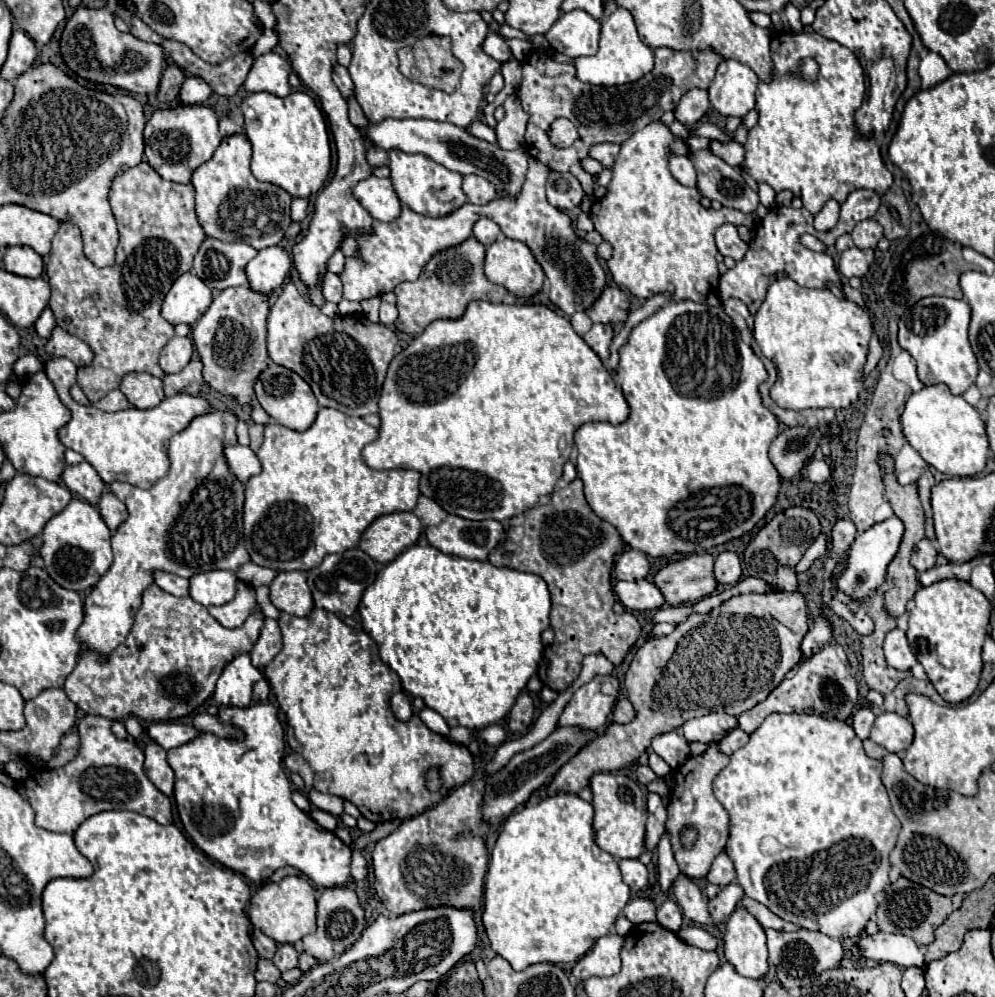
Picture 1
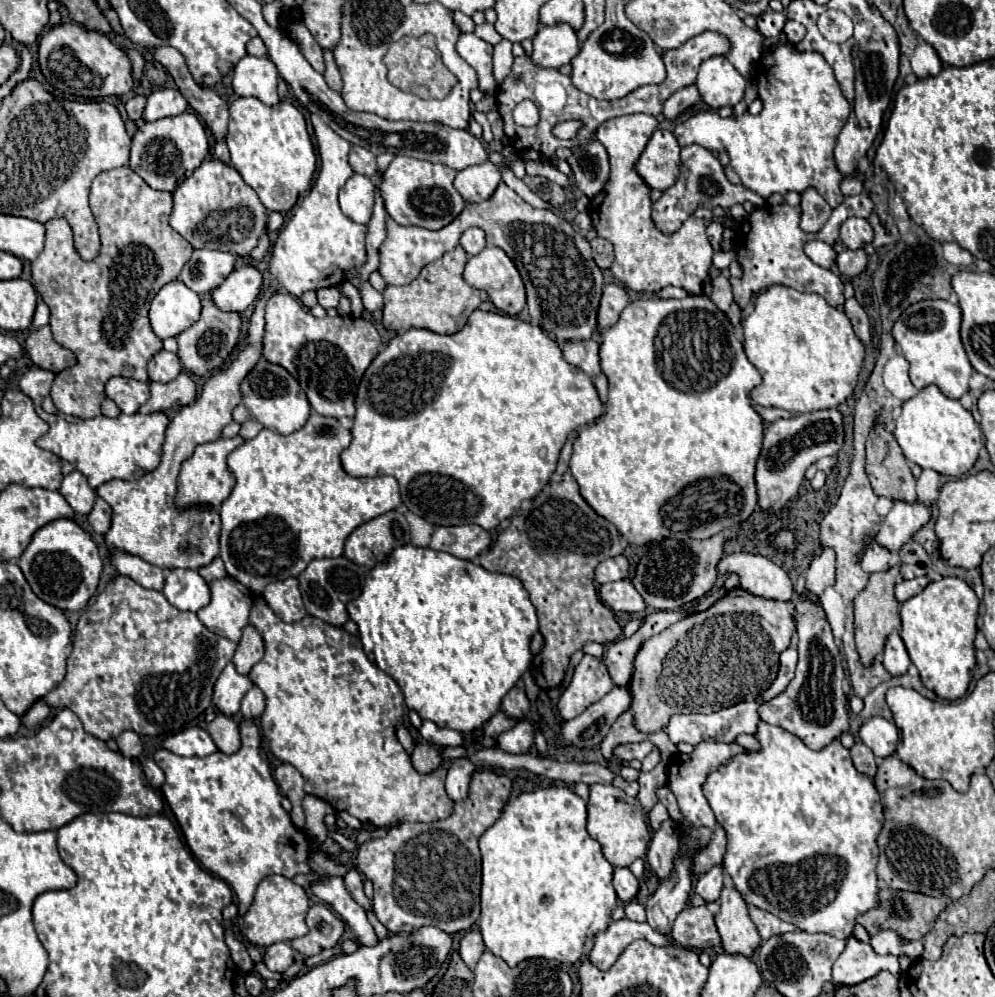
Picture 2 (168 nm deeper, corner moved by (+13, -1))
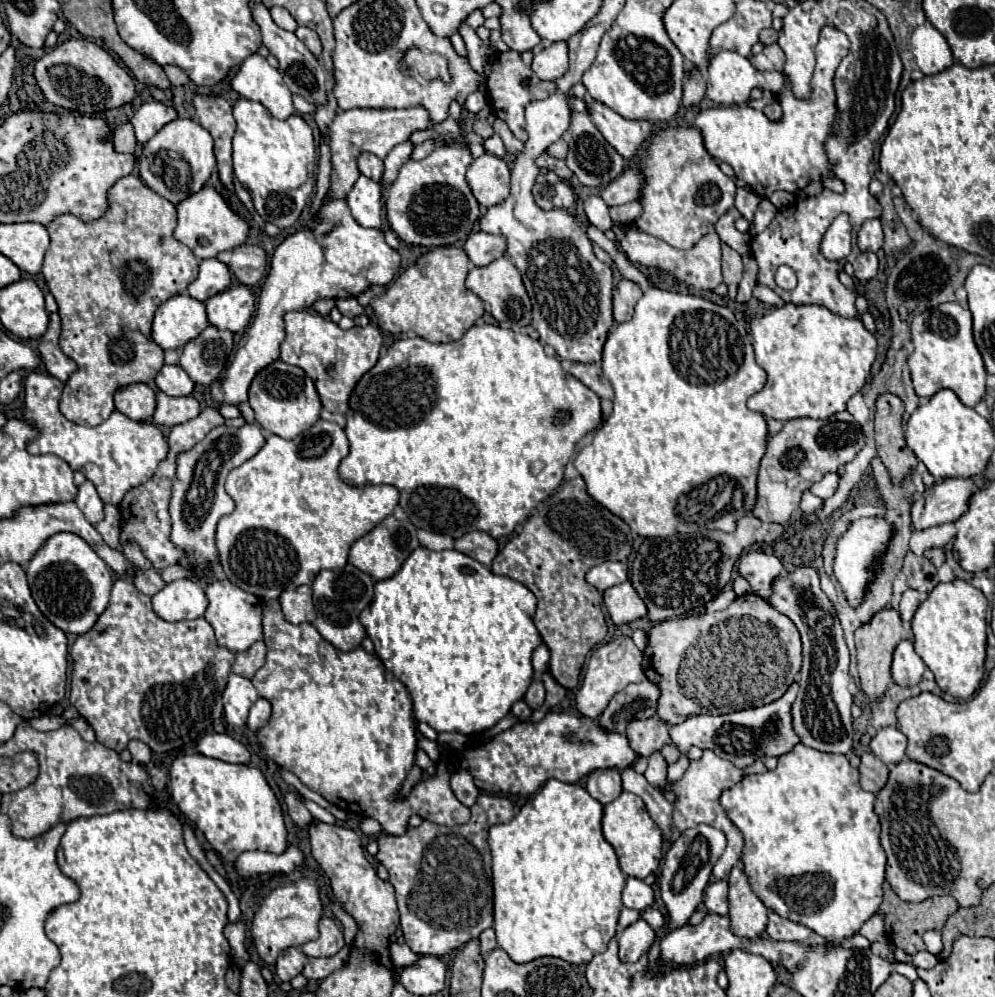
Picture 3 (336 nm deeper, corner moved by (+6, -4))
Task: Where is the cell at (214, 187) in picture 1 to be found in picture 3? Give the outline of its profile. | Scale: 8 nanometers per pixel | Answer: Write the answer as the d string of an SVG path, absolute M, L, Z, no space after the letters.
M205 185L201 191L193 193L191 197L183 199L177 205L177 219L179 221L177 221L177 227L173 233L175 239L185 243L199 259L217 257L221 251L235 249L243 243L247 243L249 231L251 231L249 221L231 209L229 201L225 199L225 195L221 191L217 191L209 185Z

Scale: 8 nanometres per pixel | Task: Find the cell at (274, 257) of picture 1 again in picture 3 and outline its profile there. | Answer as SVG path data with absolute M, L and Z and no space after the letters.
M237 285L207 299L205 307L211 325L239 333L249 325L255 311L255 293L247 285Z

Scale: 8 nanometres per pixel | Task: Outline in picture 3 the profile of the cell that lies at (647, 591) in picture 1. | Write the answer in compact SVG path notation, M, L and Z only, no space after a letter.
M629 581L607 589L603 593L603 597L605 597L603 599L605 607L617 627L647 615L647 607L645 607L643 599L637 595L637 591L633 589L633 585Z

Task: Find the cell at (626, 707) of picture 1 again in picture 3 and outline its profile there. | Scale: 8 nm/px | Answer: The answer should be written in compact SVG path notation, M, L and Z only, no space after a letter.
M655 717L643 721L631 721L627 725L627 739L637 755L649 757L653 751L671 743L669 725Z

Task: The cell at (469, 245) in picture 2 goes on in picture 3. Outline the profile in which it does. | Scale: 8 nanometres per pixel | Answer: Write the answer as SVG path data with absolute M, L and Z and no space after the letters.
M473 231L465 241L465 253L469 255L469 259L475 265L479 265L479 267L489 265L493 259L507 255L505 239L499 235L483 233L483 231Z

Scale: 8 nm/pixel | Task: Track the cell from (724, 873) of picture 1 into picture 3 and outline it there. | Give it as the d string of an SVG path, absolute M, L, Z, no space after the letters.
M713 881L707 885L705 907L713 913L727 915L727 881Z

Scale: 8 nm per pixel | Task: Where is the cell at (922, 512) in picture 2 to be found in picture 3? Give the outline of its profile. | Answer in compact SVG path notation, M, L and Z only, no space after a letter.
M943 479L911 505L911 527L923 531L957 521L967 511L967 501L977 489L973 479Z

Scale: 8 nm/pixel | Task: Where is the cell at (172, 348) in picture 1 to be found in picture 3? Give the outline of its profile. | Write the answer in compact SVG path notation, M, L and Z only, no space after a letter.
M163 365L155 377L155 383L163 393L173 395L173 397L189 395L195 385L191 377L179 365Z

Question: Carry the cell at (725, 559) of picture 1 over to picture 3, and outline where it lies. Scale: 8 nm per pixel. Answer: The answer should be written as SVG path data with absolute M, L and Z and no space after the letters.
M749 551L739 559L739 575L745 577L761 597L769 597L773 593L773 583L779 579L781 569L783 565L775 555L761 551Z

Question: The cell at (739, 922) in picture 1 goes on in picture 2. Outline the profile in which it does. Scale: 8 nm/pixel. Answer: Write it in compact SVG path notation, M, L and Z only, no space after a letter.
M722 888L716 926L722 936L722 948L728 954L752 956L760 944L760 934L750 920L748 904L736 888Z

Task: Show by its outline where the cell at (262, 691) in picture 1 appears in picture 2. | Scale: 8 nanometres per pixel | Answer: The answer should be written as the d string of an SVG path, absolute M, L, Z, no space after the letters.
M252 686L248 690L248 694L242 698L242 708L240 708L242 718L246 718L246 720L260 718L264 712L264 706L266 706L266 698L264 698L262 690L258 686Z

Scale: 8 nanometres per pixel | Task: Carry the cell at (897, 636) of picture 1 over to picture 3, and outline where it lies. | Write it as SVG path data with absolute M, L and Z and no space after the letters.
M901 641L893 653L893 681L901 687L913 687L921 681L921 675L925 671L923 659L915 653L911 641Z

